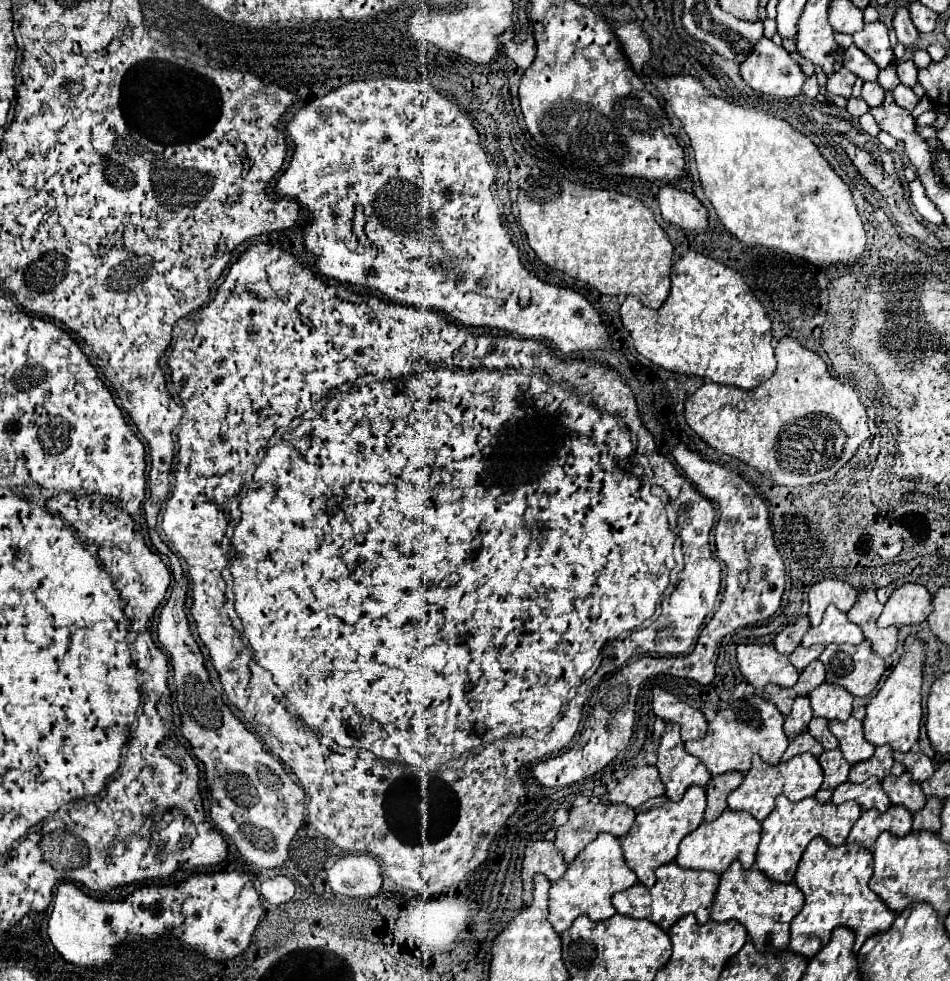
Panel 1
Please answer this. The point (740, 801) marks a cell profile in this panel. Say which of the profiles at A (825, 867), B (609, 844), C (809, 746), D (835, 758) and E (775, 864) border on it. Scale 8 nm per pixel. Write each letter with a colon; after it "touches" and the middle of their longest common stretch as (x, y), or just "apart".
A: apart
B: apart
C: touches (800, 753)
D: touches (822, 776)
E: touches (789, 799)

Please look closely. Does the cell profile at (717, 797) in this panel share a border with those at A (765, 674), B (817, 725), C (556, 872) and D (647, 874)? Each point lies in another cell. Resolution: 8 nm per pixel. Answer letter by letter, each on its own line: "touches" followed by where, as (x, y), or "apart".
A: apart
B: apart
C: apart
D: touches (706, 803)

